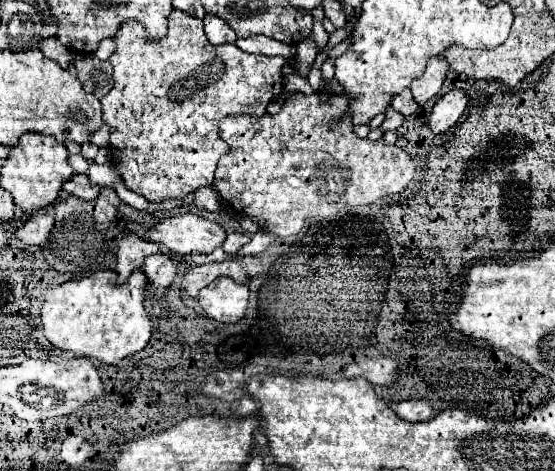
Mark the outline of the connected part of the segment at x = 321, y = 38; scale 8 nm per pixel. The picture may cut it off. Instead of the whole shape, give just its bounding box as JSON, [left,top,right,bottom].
[311,21,329,49]

